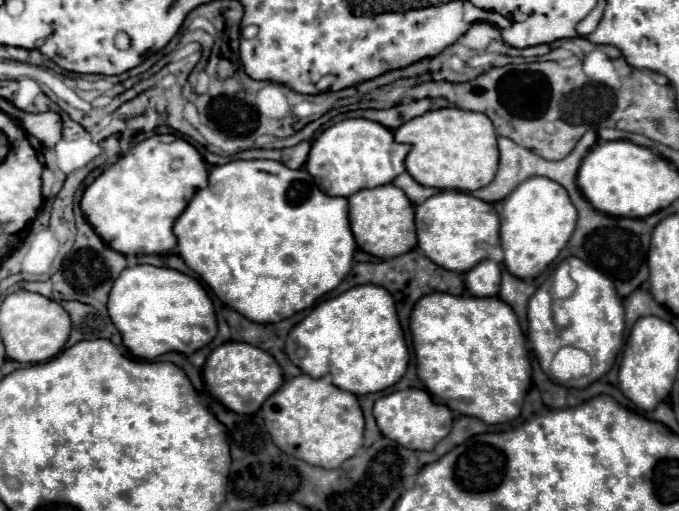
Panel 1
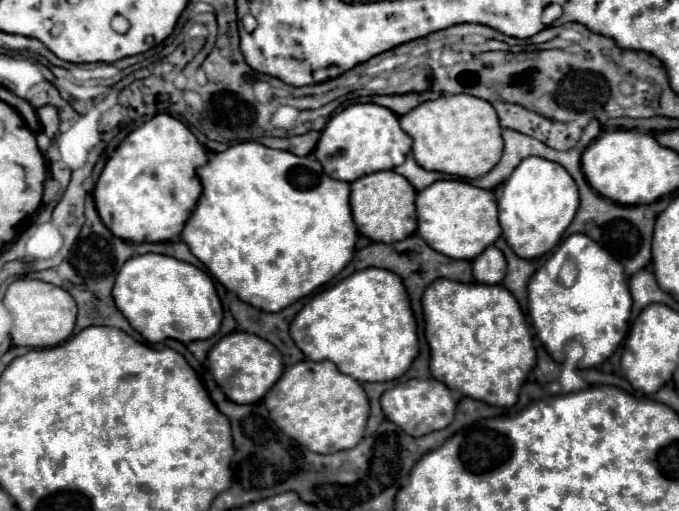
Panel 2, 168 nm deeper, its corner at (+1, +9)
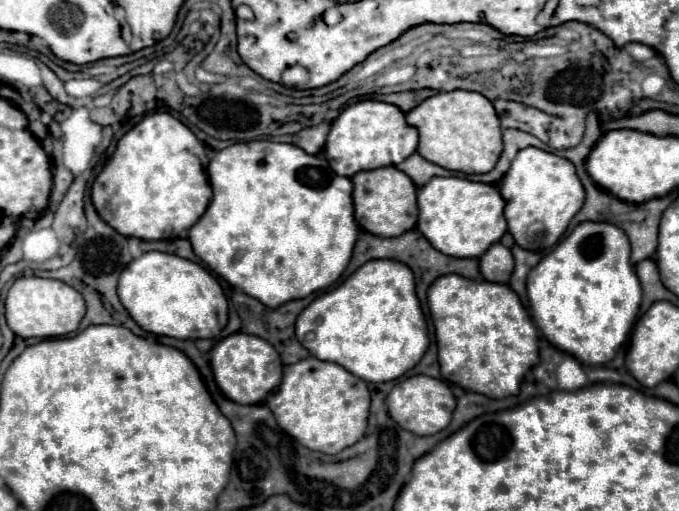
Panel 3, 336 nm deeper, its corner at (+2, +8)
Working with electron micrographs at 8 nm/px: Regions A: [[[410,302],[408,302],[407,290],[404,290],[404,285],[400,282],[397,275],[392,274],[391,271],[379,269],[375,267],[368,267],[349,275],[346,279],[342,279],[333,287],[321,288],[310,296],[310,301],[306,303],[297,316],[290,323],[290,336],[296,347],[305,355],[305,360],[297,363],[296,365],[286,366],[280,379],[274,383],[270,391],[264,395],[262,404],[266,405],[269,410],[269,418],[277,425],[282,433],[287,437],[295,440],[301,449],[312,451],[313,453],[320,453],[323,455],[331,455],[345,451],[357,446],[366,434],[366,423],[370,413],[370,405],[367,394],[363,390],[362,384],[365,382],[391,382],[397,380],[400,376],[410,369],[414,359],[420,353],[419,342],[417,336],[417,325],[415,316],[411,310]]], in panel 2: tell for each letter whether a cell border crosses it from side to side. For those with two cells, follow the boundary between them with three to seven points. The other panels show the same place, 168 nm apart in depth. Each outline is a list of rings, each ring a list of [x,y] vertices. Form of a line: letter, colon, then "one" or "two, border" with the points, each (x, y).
A: two, border (306, 359), (309, 358), (315, 361), (330, 360), (342, 372), (362, 383)

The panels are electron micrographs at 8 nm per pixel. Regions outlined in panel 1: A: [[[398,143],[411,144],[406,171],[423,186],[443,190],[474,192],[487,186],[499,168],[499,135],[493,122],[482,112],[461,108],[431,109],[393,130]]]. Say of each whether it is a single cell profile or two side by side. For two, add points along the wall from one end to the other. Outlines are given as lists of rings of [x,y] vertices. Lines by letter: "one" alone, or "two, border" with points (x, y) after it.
A: one

